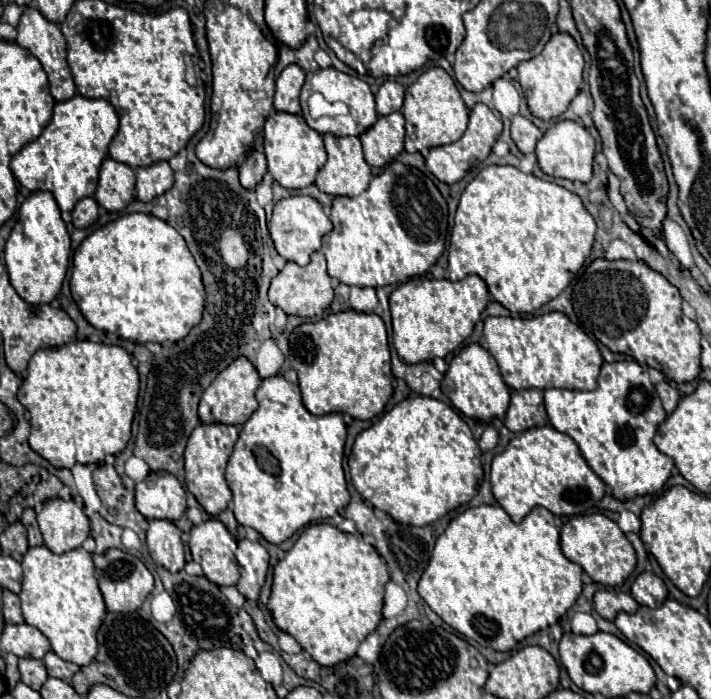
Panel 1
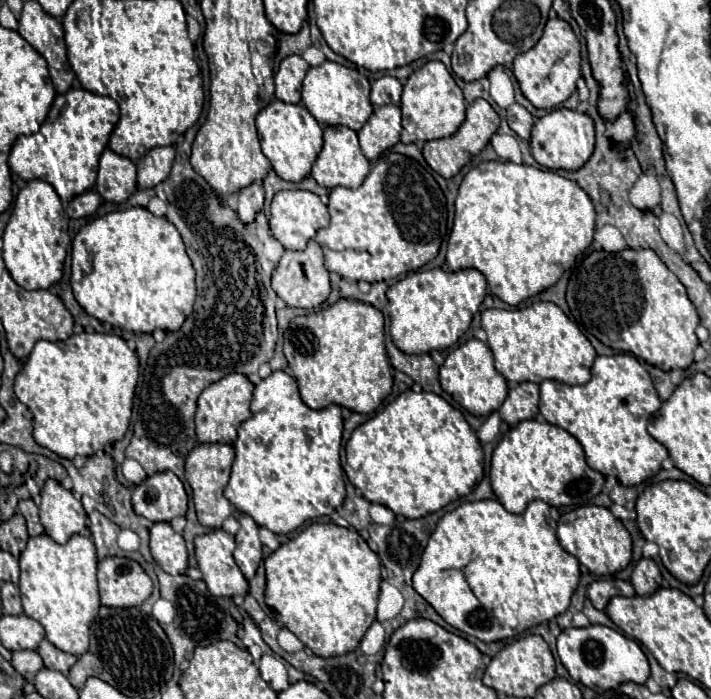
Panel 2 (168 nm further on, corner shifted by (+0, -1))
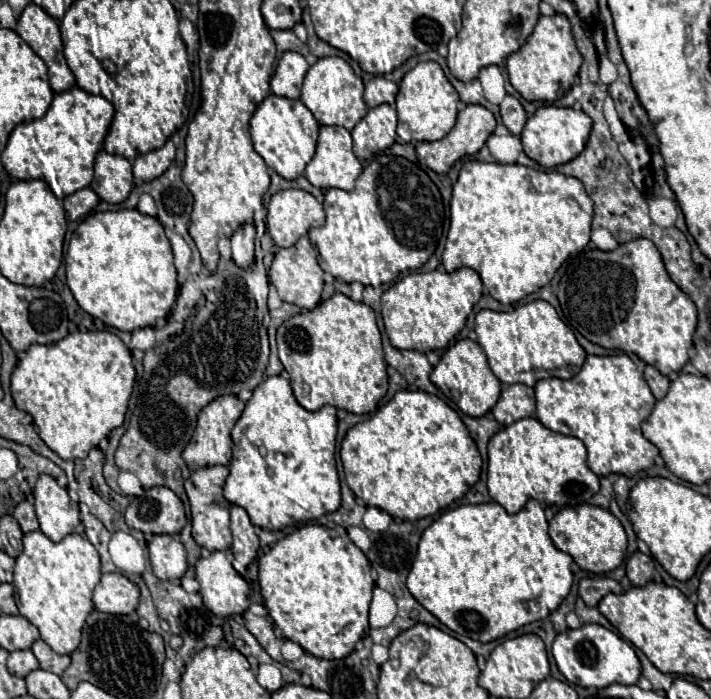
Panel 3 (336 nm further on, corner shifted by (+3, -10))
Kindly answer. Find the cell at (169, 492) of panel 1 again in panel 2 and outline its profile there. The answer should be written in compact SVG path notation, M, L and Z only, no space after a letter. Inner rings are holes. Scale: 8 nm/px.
M172 471L148 477L132 491L134 511L150 521L170 521L186 515L188 497L182 481Z

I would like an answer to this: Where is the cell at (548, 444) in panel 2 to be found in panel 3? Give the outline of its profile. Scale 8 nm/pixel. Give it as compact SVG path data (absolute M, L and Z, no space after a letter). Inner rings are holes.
M535 416L501 428L487 444L489 468L487 488L495 502L507 512L519 512L529 498L555 506L577 506L599 492L599 476L587 466L587 450L575 436L545 428Z

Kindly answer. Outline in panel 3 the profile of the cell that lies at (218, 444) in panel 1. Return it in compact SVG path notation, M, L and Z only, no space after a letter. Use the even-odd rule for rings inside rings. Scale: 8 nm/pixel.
M207 466L191 472L189 480L185 482L185 492L191 504L191 524L193 524L193 538L201 548L209 552L227 550L231 546L231 530L229 530L229 508L231 504L223 498L223 484L229 470L225 466Z

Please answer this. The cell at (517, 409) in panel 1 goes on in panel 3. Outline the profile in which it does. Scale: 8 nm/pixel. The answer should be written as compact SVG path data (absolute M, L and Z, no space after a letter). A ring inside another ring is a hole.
M525 384L503 386L503 392L493 406L493 416L501 426L509 426L521 418L535 414L535 392Z

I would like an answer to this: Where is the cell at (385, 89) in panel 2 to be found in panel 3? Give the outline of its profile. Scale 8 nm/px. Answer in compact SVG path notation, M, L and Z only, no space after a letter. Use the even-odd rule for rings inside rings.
M375 76L365 84L365 104L369 108L375 108L377 104L389 104L395 106L395 96L397 96L399 86L383 76Z

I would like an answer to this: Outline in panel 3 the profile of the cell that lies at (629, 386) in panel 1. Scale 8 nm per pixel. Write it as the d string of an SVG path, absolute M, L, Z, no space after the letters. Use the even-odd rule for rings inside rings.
M627 354L587 356L573 378L539 380L535 384L535 402L535 414L543 426L583 440L589 452L587 464L597 476L607 476L611 472L635 476L637 472L651 468L655 456L659 456L657 446L641 434L641 422L649 418L655 398L643 374Z

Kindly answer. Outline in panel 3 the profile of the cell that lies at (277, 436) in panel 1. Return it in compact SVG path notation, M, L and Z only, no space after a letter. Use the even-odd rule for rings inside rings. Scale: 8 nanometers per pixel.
M269 376L253 390L241 418L231 430L233 460L229 464L229 476L223 488L223 496L247 510L251 522L261 528L277 530L289 524L315 520L331 514L341 504L339 476L335 466L335 436L337 436L337 408L323 406L321 410L305 410L293 396L289 380L283 376Z

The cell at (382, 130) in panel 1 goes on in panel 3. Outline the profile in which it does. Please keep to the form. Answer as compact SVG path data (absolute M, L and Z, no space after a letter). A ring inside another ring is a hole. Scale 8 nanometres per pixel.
M389 104L369 108L361 122L351 130L355 156L361 162L365 162L373 154L387 150L395 142L395 128L397 128L395 108L391 108Z

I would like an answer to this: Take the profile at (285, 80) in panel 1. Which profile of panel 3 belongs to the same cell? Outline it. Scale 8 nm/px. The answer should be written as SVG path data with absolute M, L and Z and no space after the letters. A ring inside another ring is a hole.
M285 52L279 58L275 74L271 78L271 90L277 96L285 96L291 100L299 98L307 70L309 70L309 64L299 52Z

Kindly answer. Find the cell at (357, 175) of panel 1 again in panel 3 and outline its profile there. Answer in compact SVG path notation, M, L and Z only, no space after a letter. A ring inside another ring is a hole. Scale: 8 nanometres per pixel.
M321 126L317 152L305 168L305 178L323 190L351 190L361 168L361 162L353 154L351 132L343 126Z

